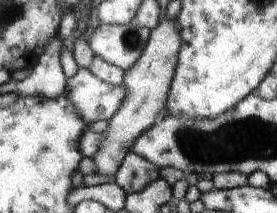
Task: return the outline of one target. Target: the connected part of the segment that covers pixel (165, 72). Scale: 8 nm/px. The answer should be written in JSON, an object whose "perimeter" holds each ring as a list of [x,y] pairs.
{"perimeter":[[[162,20],[150,31],[148,43],[143,49],[142,55],[134,62],[134,65],[125,71],[123,86],[125,96],[119,110],[110,118],[108,128],[102,133],[98,151],[92,156],[95,174],[112,178],[119,172],[124,158],[129,154],[134,142],[147,129],[152,128],[159,119],[166,116],[167,95],[177,69],[177,61],[181,39],[174,21]]]}

